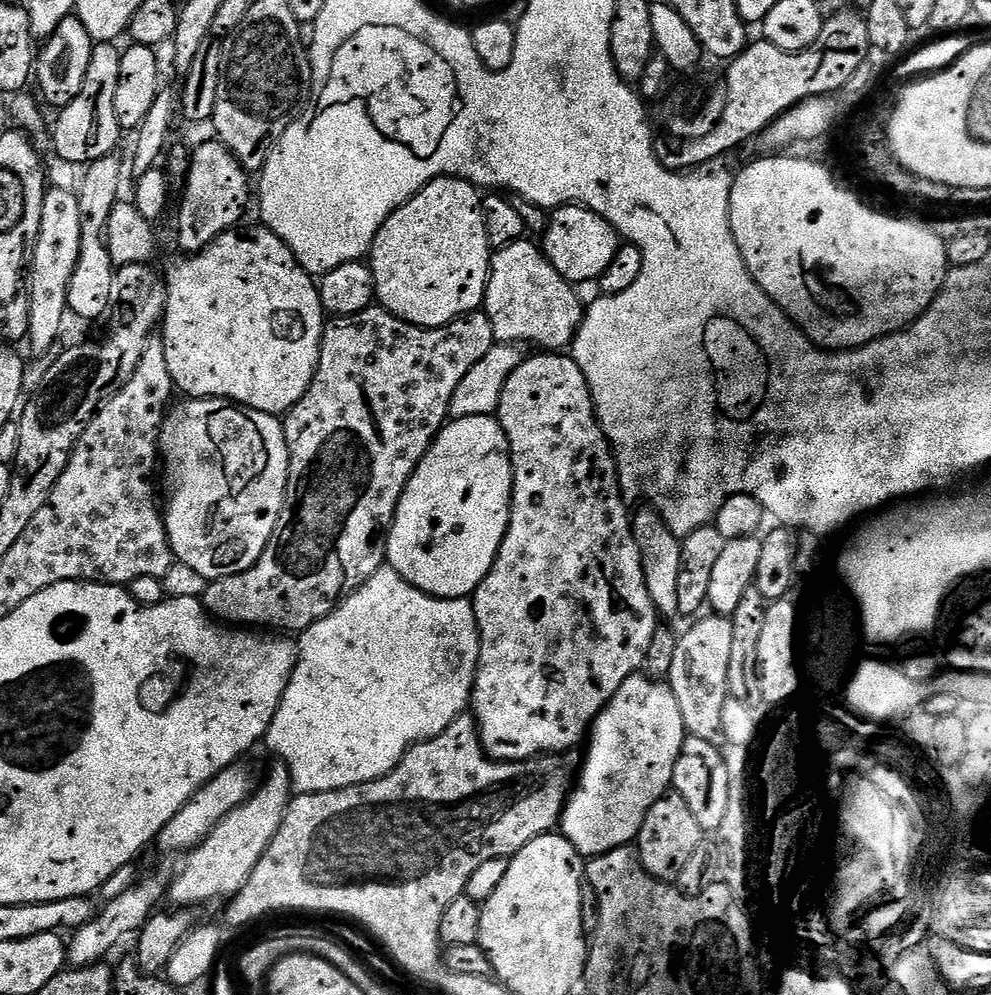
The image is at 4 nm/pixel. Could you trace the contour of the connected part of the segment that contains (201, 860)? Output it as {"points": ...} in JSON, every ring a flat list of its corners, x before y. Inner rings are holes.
{"points":[[276,766,276,769,265,778,264,785,259,788,260,785,249,795,247,800,243,800,237,808,230,810,228,814,223,816,210,829,205,840,201,840,195,848,189,848,179,857,180,865,176,868,176,877,173,878,172,884,170,880,170,900,172,896,173,902,176,903,173,905,192,906,188,904,208,904,211,900,220,899,223,901,225,898,234,896,235,892,242,887,258,862,258,858,264,853,266,846,270,844,278,830,284,817,284,811,288,808,292,782,288,779,287,771,283,767]]}

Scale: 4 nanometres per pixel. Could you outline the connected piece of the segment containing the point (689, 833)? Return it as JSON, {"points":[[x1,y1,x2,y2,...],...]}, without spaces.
{"points":[[669,794,650,806,650,814,646,814,646,822,642,822,642,830,636,835,634,851,645,872,655,880,675,882,700,843,702,833,694,814,690,814,690,806,680,796]]}

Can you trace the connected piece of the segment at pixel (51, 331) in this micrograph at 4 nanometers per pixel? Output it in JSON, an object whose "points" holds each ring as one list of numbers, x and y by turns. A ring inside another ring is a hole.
{"points":[[49,187,44,194,42,222,32,255,32,267,28,277,28,309,30,326,26,344,32,347,32,356,40,357,56,344,61,337,60,327,64,315,69,315,68,291,71,275,79,260,81,245,81,215,78,212,79,198,75,191]]}

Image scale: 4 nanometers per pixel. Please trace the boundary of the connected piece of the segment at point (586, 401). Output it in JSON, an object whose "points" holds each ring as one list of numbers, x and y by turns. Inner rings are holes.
{"points":[[552,350,536,355,540,356,529,355,514,370,514,374,506,378,494,413,506,434,508,455,512,457,512,504,508,508,508,528,496,557,470,597,475,632,479,636,479,659,470,691,470,716,478,733,479,747,490,760,528,760,531,756,564,754,567,748,574,747,580,735,582,740,592,721,608,705,610,698,614,698,618,686,643,669,646,650,650,650,650,638,654,638,654,630,658,626,658,613,654,602,650,602,646,574,642,574,642,558,634,542,630,511,624,505,626,500,620,491,616,460,612,457,612,447,596,421,586,378,571,355,557,354]]}

